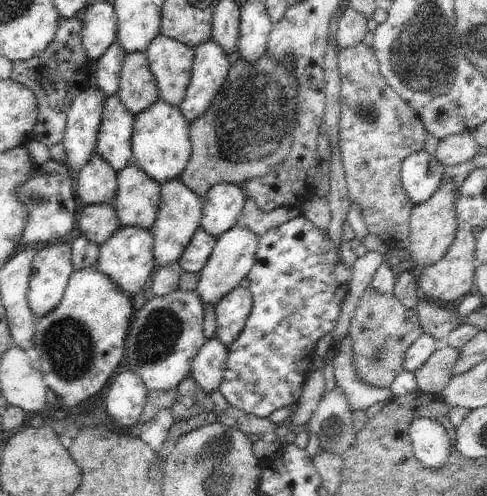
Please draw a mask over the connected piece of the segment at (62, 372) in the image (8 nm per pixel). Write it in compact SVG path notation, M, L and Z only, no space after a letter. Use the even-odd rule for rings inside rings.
M91 266L75 270L69 278L66 292L61 301L45 317L37 320L33 336L33 347L40 356L40 372L43 382L66 407L80 405L86 399L96 395L105 387L110 378L114 378L114 369L120 366L126 348L126 335L134 316L133 299L121 291L96 267Z

